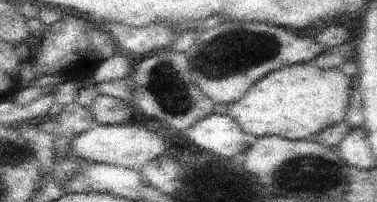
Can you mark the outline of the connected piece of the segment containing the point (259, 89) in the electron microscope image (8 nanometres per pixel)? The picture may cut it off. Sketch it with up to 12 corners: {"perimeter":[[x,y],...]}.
{"perimeter":[[306,62],[227,114],[250,139],[310,140],[346,118],[352,80]]}

